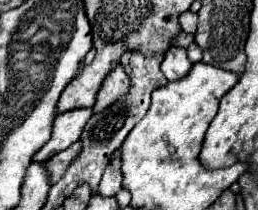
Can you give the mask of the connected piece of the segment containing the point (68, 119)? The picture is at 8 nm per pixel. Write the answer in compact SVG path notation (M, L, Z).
M75 108L59 114L53 122L51 142L47 142L33 160L47 160L57 152L65 150L67 146L75 144L75 140L79 140L79 134L83 134L83 126L87 124L87 118L91 118L91 114L93 108Z

